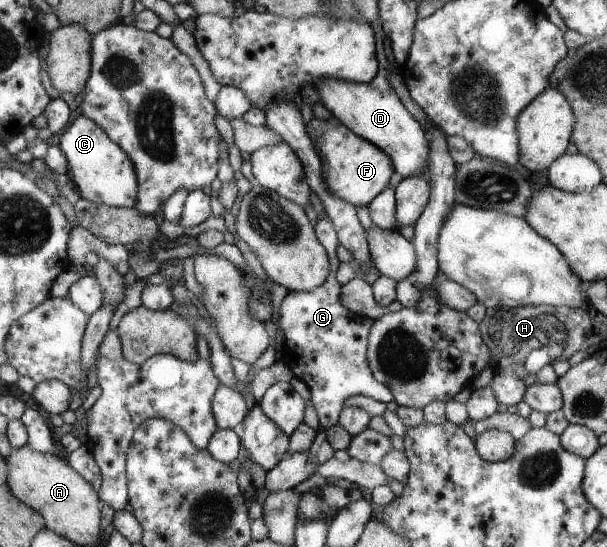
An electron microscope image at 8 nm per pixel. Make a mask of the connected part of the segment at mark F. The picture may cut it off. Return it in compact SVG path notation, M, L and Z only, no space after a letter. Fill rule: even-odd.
M313 117L306 124L305 130L321 158L325 184L335 198L345 200L355 207L368 206L375 196L379 196L389 186L389 178L395 172L394 162L378 145L363 140L342 121Z

